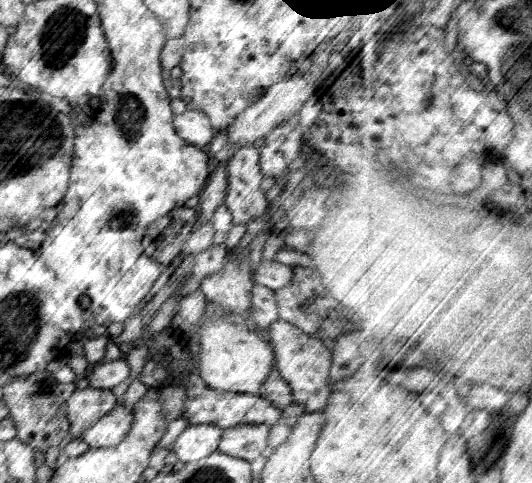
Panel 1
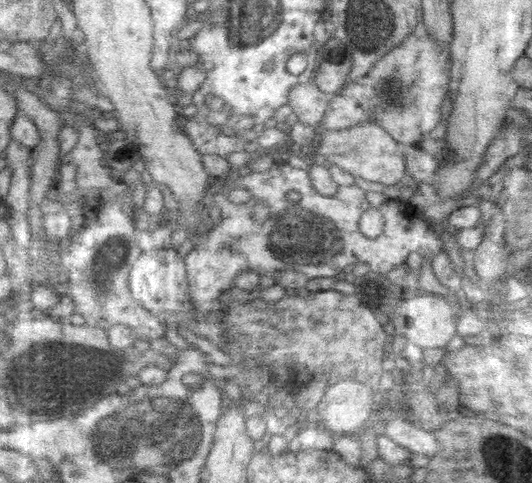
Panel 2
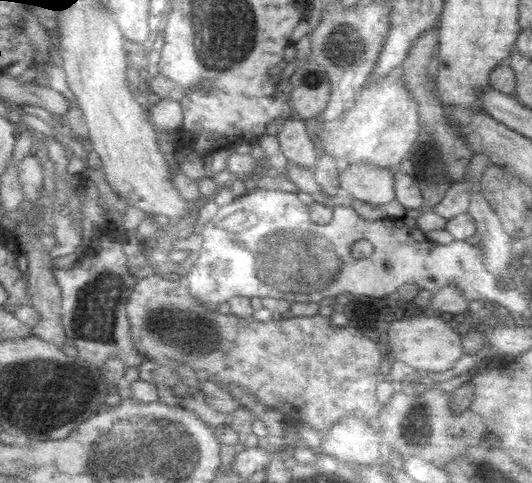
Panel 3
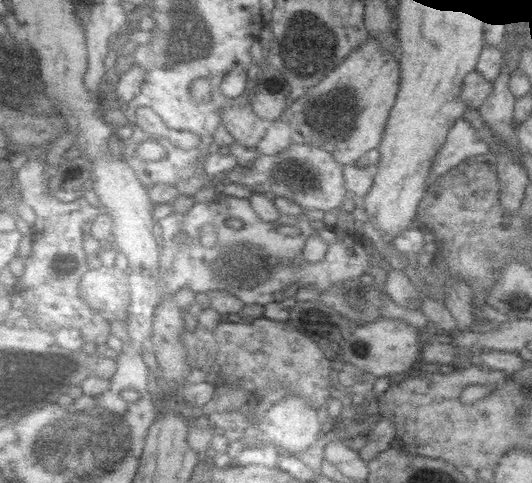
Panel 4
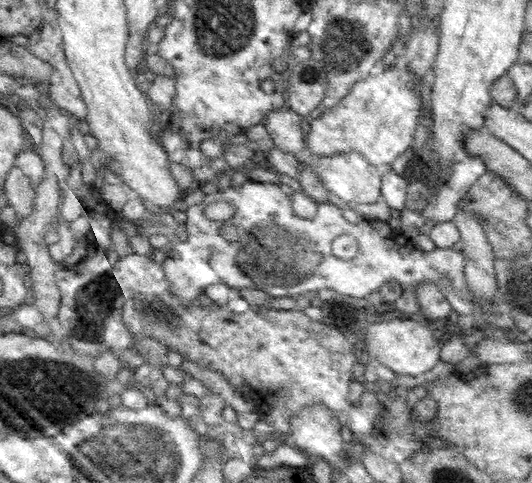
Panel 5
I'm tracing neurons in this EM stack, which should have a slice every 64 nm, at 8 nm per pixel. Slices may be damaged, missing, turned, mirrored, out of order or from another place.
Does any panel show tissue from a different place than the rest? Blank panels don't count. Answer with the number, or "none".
1

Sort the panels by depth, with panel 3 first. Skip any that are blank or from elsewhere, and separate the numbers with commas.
3, 5, 2, 4

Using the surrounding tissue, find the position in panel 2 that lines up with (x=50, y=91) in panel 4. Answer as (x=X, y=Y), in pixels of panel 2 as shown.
(x=109, y=78)

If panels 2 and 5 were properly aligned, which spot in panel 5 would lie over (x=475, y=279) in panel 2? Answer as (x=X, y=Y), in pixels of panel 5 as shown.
(x=469, y=303)

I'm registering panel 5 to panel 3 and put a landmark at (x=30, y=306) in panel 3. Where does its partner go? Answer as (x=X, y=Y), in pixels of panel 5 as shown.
(x=26, y=303)

